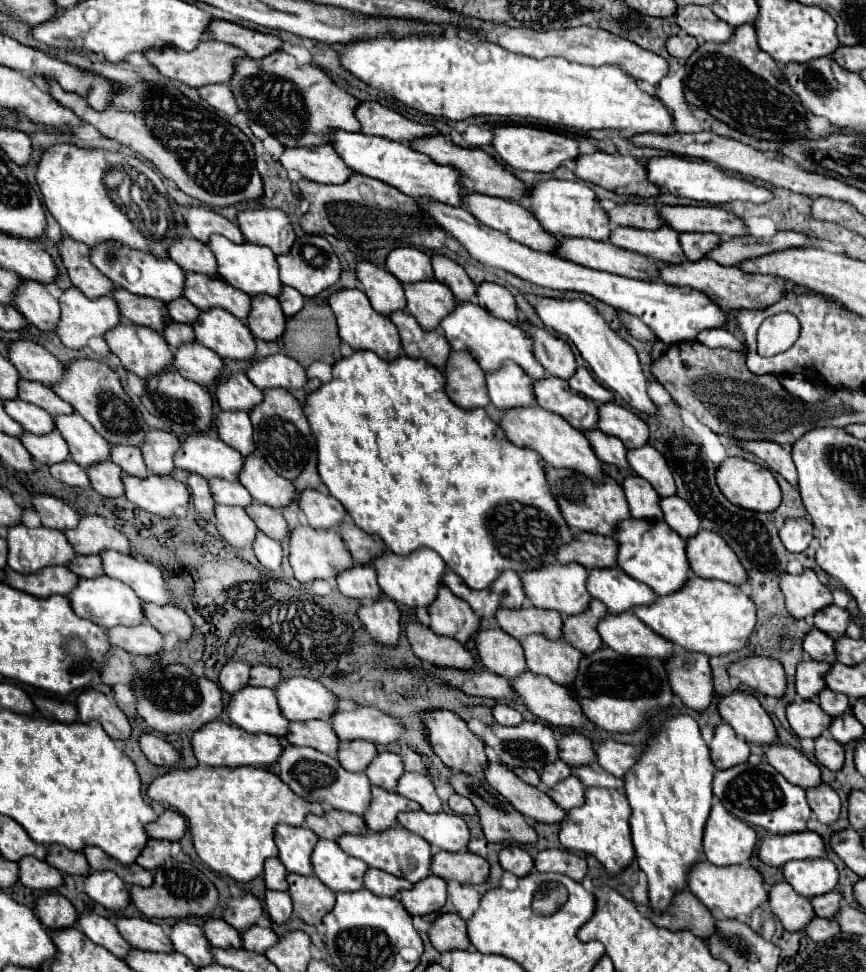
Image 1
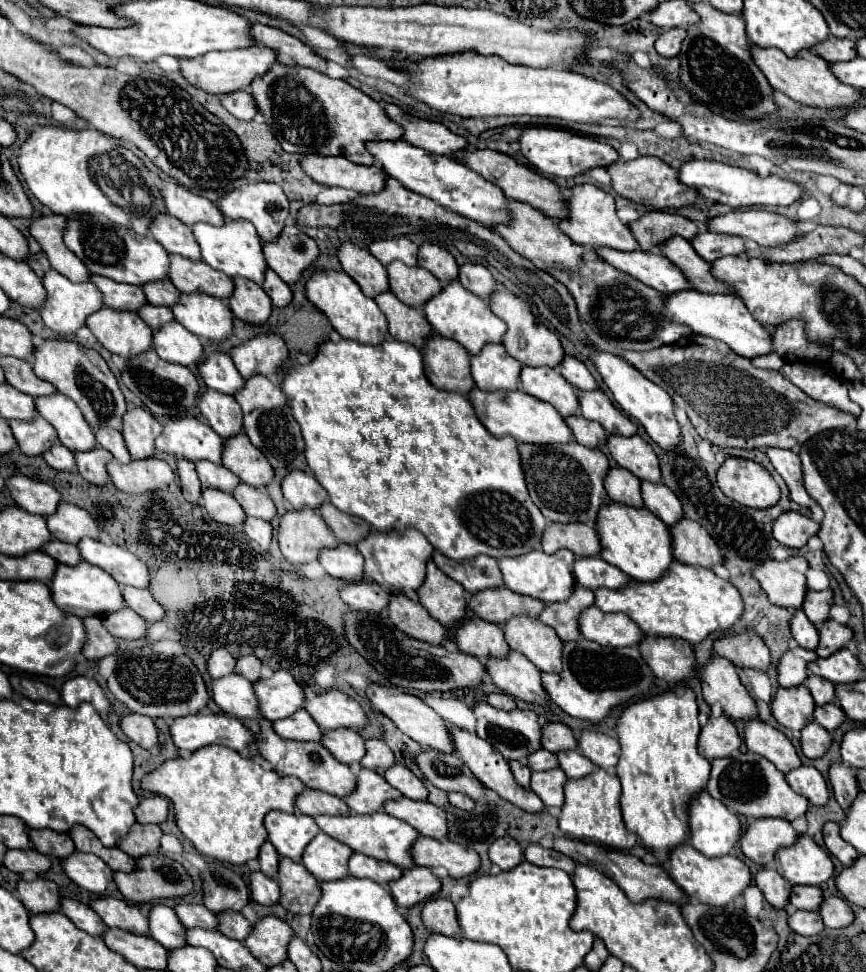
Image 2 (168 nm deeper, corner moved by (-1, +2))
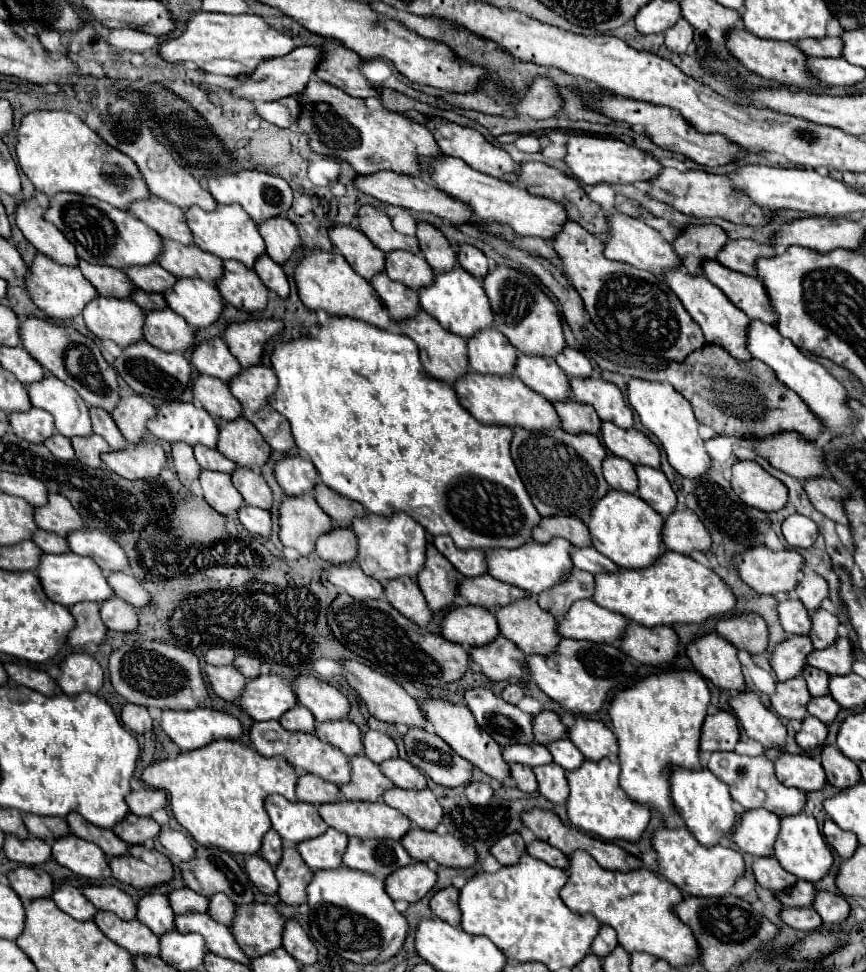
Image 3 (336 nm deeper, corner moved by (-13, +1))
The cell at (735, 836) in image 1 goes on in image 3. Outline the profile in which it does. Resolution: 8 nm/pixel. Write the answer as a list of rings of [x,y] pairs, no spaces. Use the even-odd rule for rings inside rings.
[[[674,769],[672,771],[672,801],[684,819],[688,831],[698,839],[700,845],[712,847],[720,845],[724,837],[728,837],[734,831],[736,825],[736,811],[734,801],[728,793],[728,787],[710,771],[688,771],[688,769]]]

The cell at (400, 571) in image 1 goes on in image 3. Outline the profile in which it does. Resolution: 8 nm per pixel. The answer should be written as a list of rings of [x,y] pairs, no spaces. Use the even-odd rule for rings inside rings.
[[[368,513],[366,519],[356,519],[352,523],[352,529],[358,537],[360,549],[358,549],[358,565],[362,571],[380,583],[388,583],[398,577],[412,577],[424,569],[426,565],[426,531],[418,521],[412,521],[412,517],[404,513],[396,513],[396,517],[376,517],[374,513]]]

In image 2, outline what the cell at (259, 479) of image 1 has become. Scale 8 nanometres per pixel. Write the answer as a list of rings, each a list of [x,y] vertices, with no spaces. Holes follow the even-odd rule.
[[[236,434],[224,440],[222,466],[232,470],[242,482],[254,488],[264,488],[274,478],[274,468],[246,434]]]

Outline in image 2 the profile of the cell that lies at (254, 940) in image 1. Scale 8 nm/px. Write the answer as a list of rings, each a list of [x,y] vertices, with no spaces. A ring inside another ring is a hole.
[[[224,910],[218,914],[218,930],[234,940],[244,940],[252,930],[252,924],[240,914],[240,912],[232,912],[232,910]]]

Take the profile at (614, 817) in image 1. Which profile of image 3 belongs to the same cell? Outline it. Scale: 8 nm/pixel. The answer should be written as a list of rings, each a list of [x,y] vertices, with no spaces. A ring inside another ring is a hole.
[[[600,759],[600,761],[584,761],[584,765],[576,771],[568,771],[568,785],[570,785],[570,797],[566,801],[568,819],[570,823],[594,837],[614,841],[624,839],[630,843],[638,843],[648,827],[650,821],[650,809],[644,805],[636,805],[618,785],[620,777],[620,765],[612,759]]]

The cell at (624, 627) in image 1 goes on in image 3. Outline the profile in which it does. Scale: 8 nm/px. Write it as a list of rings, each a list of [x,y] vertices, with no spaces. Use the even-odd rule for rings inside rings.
[[[582,599],[572,605],[572,611],[558,621],[558,633],[562,637],[584,639],[594,643],[618,643],[624,637],[628,619],[620,613],[612,613],[592,599]]]

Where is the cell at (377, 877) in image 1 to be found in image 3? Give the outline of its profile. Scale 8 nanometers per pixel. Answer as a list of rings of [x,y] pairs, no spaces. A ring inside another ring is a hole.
[[[352,837],[344,853],[346,867],[380,879],[386,879],[390,873],[408,867],[410,863],[412,857],[398,841],[360,841]]]

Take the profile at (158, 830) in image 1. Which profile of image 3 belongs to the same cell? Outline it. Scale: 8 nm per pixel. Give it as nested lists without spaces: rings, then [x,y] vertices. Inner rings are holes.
[[[140,789],[140,791],[132,791],[128,797],[128,807],[134,815],[140,817],[150,817],[156,809],[164,809],[168,805],[168,797],[164,791],[156,791],[156,789]]]

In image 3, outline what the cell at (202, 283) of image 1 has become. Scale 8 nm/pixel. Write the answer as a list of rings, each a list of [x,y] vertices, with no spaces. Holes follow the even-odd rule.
[[[164,241],[164,253],[158,265],[178,279],[200,277],[216,283],[224,277],[224,263],[220,257],[212,257],[212,253],[196,249],[196,245],[180,245],[176,241]]]

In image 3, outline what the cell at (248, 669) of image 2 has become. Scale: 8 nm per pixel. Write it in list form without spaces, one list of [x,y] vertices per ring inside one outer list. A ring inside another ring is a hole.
[[[238,655],[234,661],[234,667],[246,677],[246,679],[256,679],[260,675],[260,659],[250,657],[250,655]]]

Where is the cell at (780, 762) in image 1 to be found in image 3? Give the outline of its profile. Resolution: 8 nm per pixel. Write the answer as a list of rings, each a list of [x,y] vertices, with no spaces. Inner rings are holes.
[[[746,691],[734,695],[730,699],[730,707],[750,739],[760,741],[768,751],[786,753],[786,727],[760,703],[756,693]]]

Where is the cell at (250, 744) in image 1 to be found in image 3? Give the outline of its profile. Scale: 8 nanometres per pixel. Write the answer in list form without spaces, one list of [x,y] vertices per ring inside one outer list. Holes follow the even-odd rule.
[[[208,707],[192,709],[188,713],[168,709],[162,713],[160,725],[182,751],[200,749],[218,739],[242,737],[242,723],[236,717]]]

